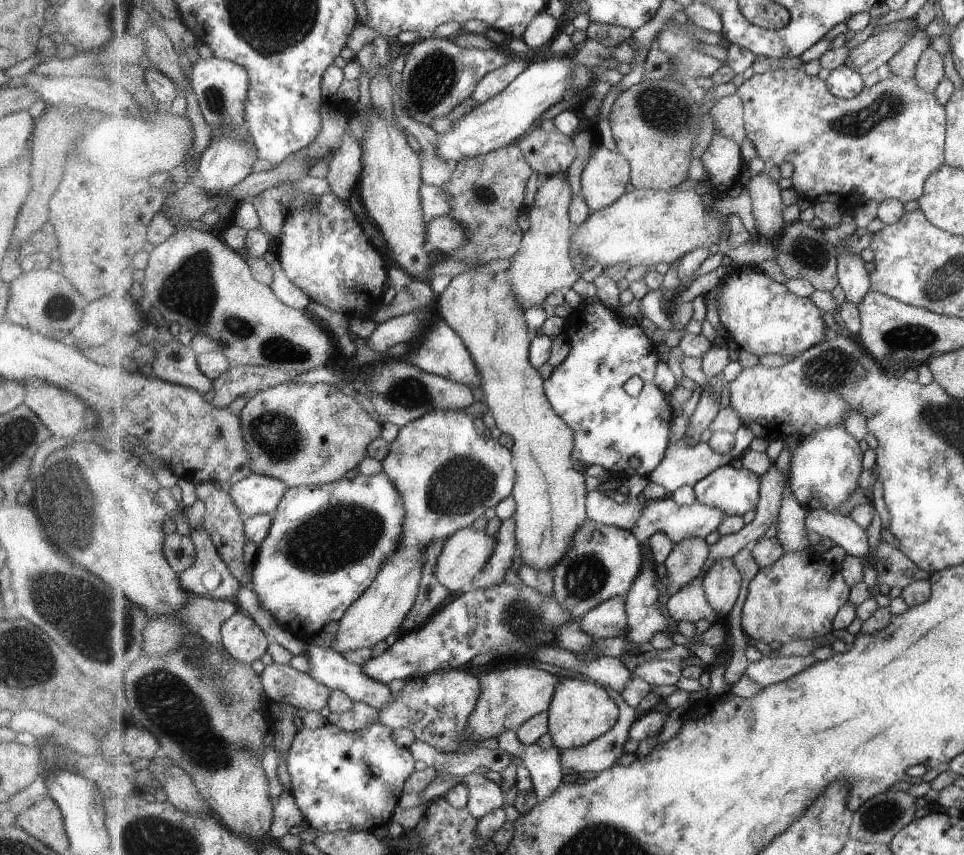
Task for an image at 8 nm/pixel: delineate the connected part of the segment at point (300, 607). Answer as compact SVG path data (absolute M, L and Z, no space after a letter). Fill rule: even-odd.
M385 470L380 471L375 476L359 474L352 480L343 478L343 480L319 486L291 487L283 500L281 500L279 509L273 514L273 527L271 528L269 537L261 544L261 548L257 549L256 558L251 565L253 584L250 588L257 595L260 605L271 613L274 620L283 630L292 632L300 639L305 636L311 636L311 634L322 633L323 628L329 622L342 620L343 616L346 616L347 610L357 600L360 600L361 596L375 584L381 572L385 570L387 560L391 560L391 556L395 556L399 552L399 548L403 548L403 538L405 538L403 536L405 534L403 528L406 527L407 520L407 508L403 502L405 502L403 494L399 492L399 488L395 486L395 482L391 480L391 476Z

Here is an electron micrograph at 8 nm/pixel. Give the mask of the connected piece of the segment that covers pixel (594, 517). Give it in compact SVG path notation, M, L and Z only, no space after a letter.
M594 489L587 496L588 514L591 521L605 525L631 528L641 520L646 501L642 497L628 498L628 503L620 506L605 493Z

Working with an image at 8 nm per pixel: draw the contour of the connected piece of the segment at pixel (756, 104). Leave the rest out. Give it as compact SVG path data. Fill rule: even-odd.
M799 66L797 69L775 70L763 74L756 74L751 80L747 80L741 84L736 90L736 94L742 97L744 103L744 120L745 128L748 134L748 140L752 141L756 152L760 158L765 160L768 165L779 166L784 163L791 163L794 166L794 174L792 177L792 188L802 199L806 199L812 204L819 202L833 202L843 210L857 210L863 206L865 202L873 200L878 204L883 203L887 199L897 200L904 205L912 201L918 201L925 194L926 184L935 172L939 172L946 164L946 134L948 115L946 106L939 102L937 94L929 92L925 88L919 88L917 78L913 76L911 80L903 79L898 75L890 75L884 80L878 81L871 88L865 88L859 96L852 100L838 98L830 92L830 86L826 80L821 80L818 76L809 76Z

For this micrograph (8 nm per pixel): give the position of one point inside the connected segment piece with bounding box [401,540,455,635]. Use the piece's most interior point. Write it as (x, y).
(433, 596)

